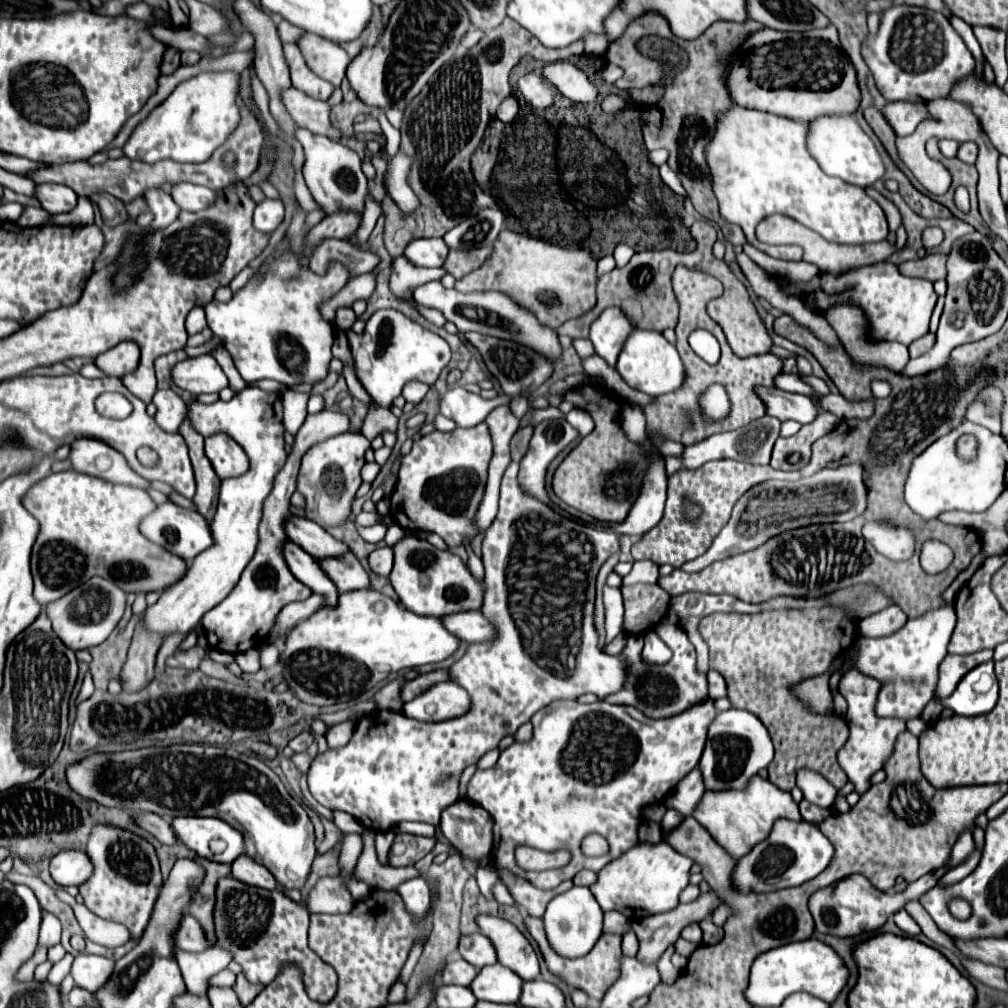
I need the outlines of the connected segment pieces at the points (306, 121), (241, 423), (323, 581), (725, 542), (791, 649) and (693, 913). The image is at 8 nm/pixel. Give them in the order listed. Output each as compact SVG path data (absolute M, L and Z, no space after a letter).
M291 86L281 92L281 100L285 104L285 110L289 112L289 116L295 120L295 124L299 128L307 128L307 130L311 130L315 134L323 134L331 140L337 140L341 136L339 130L335 130L329 120L331 108L343 100L341 92L335 92L327 102L321 102Z
M247 386L245 390L237 392L235 398L229 402L217 400L213 404L203 404L199 400L193 400L187 410L191 426L204 438L223 432L231 436L249 456L251 468L247 474L231 480L221 482L219 492L219 504L215 518L211 522L211 534L213 534L213 546L201 552L189 566L187 574L173 584L169 590L161 592L161 598L157 604L149 606L143 614L145 624L149 630L165 632L169 636L171 632L191 632L205 612L209 612L217 602L221 602L239 582L241 572L249 564L249 560L255 554L257 548L257 528L261 522L261 508L263 500L269 496L273 478L281 470L281 466L287 460L285 452L285 440L283 440L283 406L279 394L263 392L259 388Z
M285 542L283 558L285 558L287 566L291 568L291 572L297 576L297 580L301 580L303 584L309 584L309 588L313 588L315 594L325 596L325 606L337 604L339 592L333 586L333 582L329 580L329 576L325 576L325 572L321 572L321 568L317 566L313 556L309 556L301 546L297 546L293 542Z
M839 466L839 468L825 468L821 470L821 486L815 484L817 480L811 476L803 480L799 486L783 486L783 482L769 480L765 484L753 486L749 492L745 492L731 514L731 520L725 524L725 528L717 534L711 548L681 566L685 572L697 572L705 566L709 566L715 560L723 560L735 554L743 554L749 550L755 550L763 546L769 538L795 530L801 526L811 524L825 524L825 522L847 522L865 512L867 506L867 488L863 484L863 472L861 468L851 466Z
M779 608L779 610L765 610L757 614L716 613L709 614L701 620L699 632L703 640L709 644L709 668L723 674L727 680L727 696L733 708L749 710L755 714L771 734L775 744L775 758L773 764L767 766L769 782L781 790L791 790L795 786L795 770L811 768L817 770L823 778L827 778L837 790L841 790L847 782L845 772L837 764L837 752L845 744L849 736L849 728L843 718L833 716L813 716L793 694L791 684L801 682L805 676L813 676L825 672L831 666L831 632L833 622L839 622L839 616L833 612L825 612L823 608Z
M709 890L709 892L705 892L705 894L699 894L699 898L693 900L693 902L689 902L689 904L679 904L675 910L669 910L669 912L663 912L663 914L655 914L655 916L647 916L647 918L641 918L641 920L633 920L633 926L631 926L631 928L633 928L633 932L635 932L637 938L639 938L637 960L643 962L643 964L647 964L647 966L655 964L655 962L659 960L659 956L665 952L665 948L667 948L669 944L673 944L673 942L679 938L681 930L683 930L689 922L701 922L701 920L705 920L705 918L711 918L713 910L715 910L717 906L721 906L721 904L723 904L721 898L719 898L713 890Z

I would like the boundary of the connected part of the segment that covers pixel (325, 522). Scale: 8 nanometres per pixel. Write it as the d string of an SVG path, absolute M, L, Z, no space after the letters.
M345 432L309 448L301 460L301 470L297 474L297 492L305 498L305 518L317 522L325 530L343 526L351 514L351 504L361 486L359 470L365 464L363 456L369 446L371 442L365 436L357 432Z

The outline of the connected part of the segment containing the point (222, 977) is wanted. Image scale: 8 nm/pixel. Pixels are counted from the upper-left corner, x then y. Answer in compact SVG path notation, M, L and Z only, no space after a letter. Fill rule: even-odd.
M225 968L219 974L209 978L209 986L219 986L219 988L229 988L229 986L233 986L233 982L235 982L235 974L229 968Z

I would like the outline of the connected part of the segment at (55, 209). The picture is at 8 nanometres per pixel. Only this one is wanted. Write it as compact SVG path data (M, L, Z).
M35 184L35 198L49 214L69 212L77 204L77 194L63 184Z

